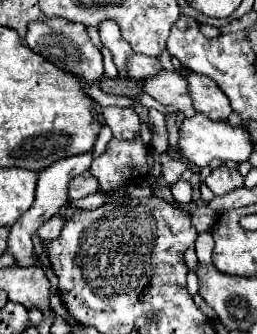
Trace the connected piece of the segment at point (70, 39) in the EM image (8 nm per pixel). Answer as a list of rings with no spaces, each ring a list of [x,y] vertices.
[[[59,17],[47,19],[45,23],[33,21],[33,23],[29,25],[25,43],[27,43],[27,47],[29,47],[33,53],[41,55],[43,59],[47,59],[49,63],[53,63],[53,65],[59,67],[61,71],[79,77],[81,81],[95,83],[95,81],[99,81],[99,79],[105,75],[103,55],[101,55],[101,51],[91,43],[91,39],[89,39],[89,35],[87,35],[87,31],[85,31],[85,25],[81,25],[81,23],[73,23],[73,21],[59,19]]]

